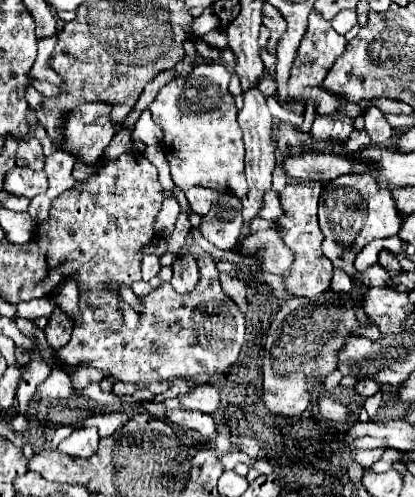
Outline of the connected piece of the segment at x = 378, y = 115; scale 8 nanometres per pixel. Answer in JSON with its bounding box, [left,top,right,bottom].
[364,106,394,144]

